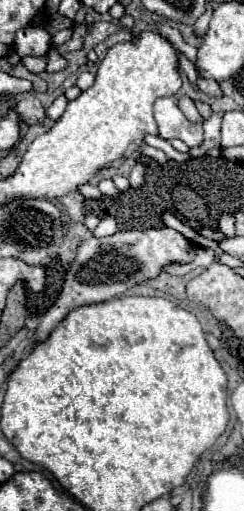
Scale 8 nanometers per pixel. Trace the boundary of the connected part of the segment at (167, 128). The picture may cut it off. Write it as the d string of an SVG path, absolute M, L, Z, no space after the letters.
M174 97L158 99L154 103L154 115L158 123L158 135L166 141L180 139L188 147L198 147L202 143L202 127L190 123L176 105Z

